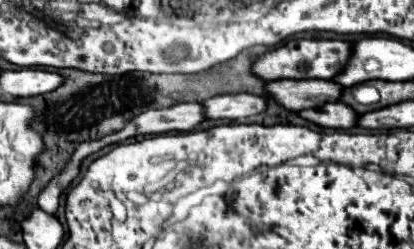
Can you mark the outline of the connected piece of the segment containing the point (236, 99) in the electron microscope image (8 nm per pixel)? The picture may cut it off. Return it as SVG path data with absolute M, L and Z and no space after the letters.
M241 92L241 94L213 96L201 102L201 106L203 106L203 116L211 120L237 120L263 112L267 102L263 96Z

